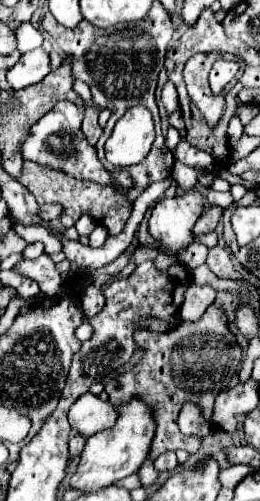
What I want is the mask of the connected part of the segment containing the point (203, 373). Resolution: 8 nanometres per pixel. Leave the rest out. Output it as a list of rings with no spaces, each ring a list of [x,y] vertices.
[[[208,307],[200,321],[180,323],[170,333],[140,331],[136,333],[136,343],[144,349],[144,357],[134,369],[106,383],[110,403],[124,405],[132,399],[142,399],[148,407],[152,407],[156,431],[148,453],[150,461],[154,461],[158,455],[166,451],[186,449],[192,455],[198,453],[202,439],[182,435],[176,425],[176,419],[186,399],[198,403],[204,411],[204,417],[212,419],[216,395],[228,387],[228,381],[232,381],[240,369],[242,351],[236,345],[234,335],[228,331],[224,313],[216,307]]]

